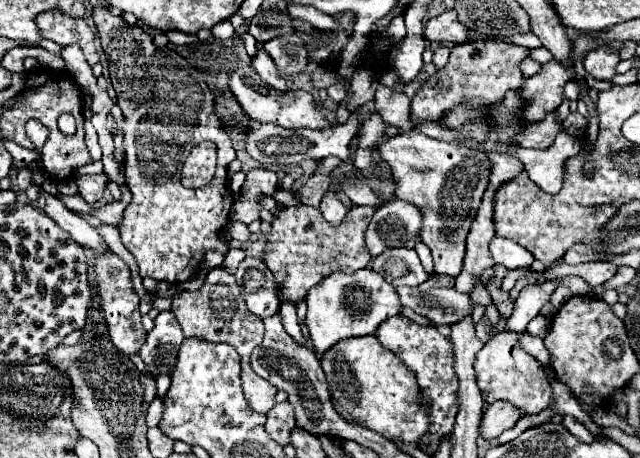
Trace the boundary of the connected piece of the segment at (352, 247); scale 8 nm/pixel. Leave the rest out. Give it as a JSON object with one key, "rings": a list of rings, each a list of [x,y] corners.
{"rings":[[[295,206],[283,208],[275,214],[271,232],[265,244],[265,266],[273,272],[281,302],[291,302],[297,306],[307,298],[311,286],[321,282],[331,272],[357,272],[367,268],[371,254],[365,246],[365,230],[379,206],[353,206],[343,218],[341,226],[331,226],[321,216],[319,208]]]}

